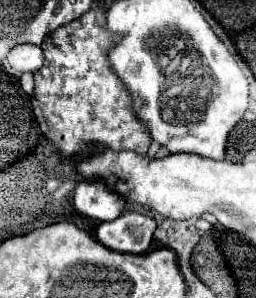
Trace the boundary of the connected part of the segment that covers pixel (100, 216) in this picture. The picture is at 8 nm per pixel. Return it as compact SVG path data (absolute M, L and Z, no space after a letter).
M82 181L74 189L74 207L96 221L112 221L124 209L124 197L106 189L102 181Z

